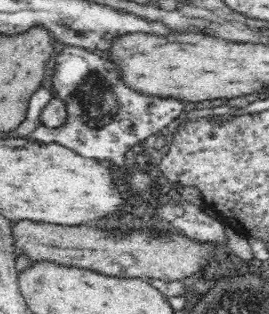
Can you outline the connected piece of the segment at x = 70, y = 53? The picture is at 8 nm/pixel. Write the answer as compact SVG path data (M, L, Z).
M66 45L60 52L56 58L53 85L57 89L60 99L67 106L66 123L57 128L49 128L43 124L37 126L29 134L29 138L37 140L37 142L45 142L45 144L57 143L77 152L79 156L87 156L87 158L111 160L114 163L122 164L125 161L125 155L130 150L143 141L152 140L164 126L179 120L184 115L183 102L166 97L145 96L131 91L125 87L120 76L116 75L115 69L103 62L98 51L92 52L82 47Z

